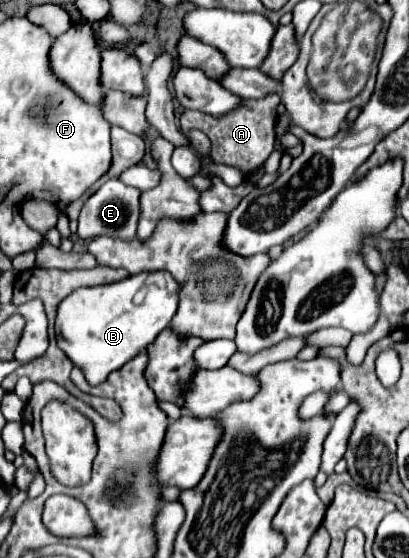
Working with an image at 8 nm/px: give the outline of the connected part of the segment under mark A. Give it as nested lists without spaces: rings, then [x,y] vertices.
[[[270,93],[262,99],[242,99],[242,103],[232,109],[232,113],[226,113],[222,117],[212,117],[208,113],[200,111],[184,111],[180,117],[180,129],[182,133],[190,133],[192,129],[198,129],[206,133],[210,139],[210,157],[214,163],[230,165],[240,169],[244,175],[254,173],[258,167],[264,165],[268,155],[274,151],[274,141],[276,141],[276,107],[280,103],[280,95]]]

